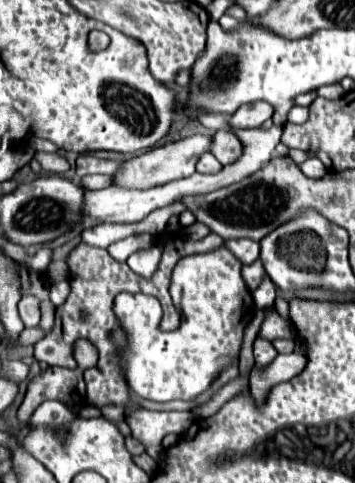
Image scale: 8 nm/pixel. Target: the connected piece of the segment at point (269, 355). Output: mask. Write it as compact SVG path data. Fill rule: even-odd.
M258 337L253 344L253 355L258 365L268 365L276 357L276 351L270 341Z

